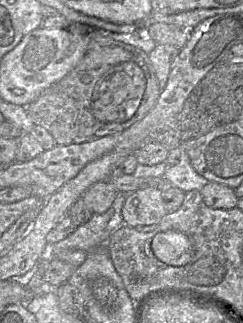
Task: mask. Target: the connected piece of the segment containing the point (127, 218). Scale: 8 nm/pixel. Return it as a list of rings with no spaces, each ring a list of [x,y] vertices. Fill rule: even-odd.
[[[159,188],[139,189],[126,195],[120,211],[121,224],[132,228],[157,225],[165,214]]]

